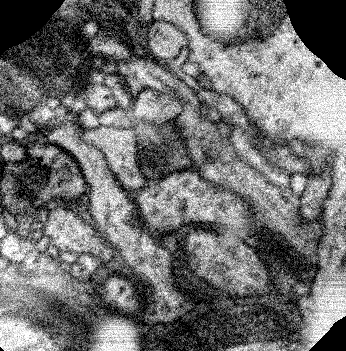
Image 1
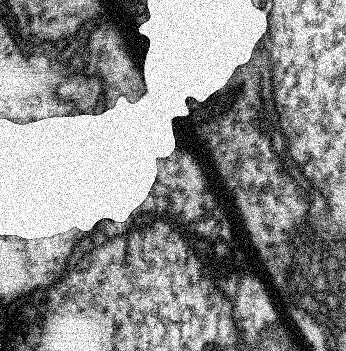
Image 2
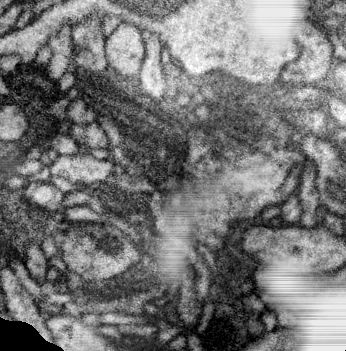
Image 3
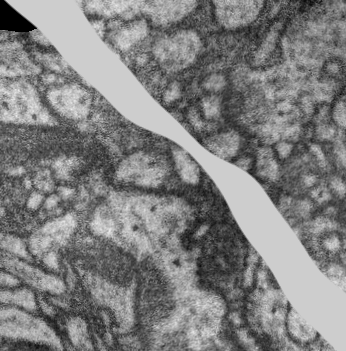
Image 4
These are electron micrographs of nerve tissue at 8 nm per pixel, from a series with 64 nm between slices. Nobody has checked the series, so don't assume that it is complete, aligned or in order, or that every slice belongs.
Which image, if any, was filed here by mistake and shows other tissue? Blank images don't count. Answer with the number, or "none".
2

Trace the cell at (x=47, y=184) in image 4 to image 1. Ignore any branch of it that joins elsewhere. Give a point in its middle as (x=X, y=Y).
(x=118, y=86)

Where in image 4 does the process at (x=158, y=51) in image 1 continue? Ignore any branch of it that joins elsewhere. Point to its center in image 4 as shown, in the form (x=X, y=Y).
(x=72, y=102)

